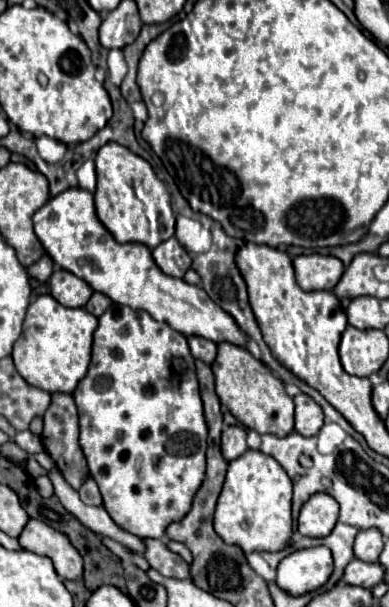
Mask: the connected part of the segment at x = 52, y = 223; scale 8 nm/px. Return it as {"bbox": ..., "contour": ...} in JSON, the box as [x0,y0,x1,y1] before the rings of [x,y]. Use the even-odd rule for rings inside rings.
{"bbox":[33,188,245,346],"contour":[[[69,188],[53,196],[33,216],[35,234],[47,254],[63,270],[73,272],[85,280],[95,292],[109,296],[113,302],[133,310],[145,310],[155,320],[167,322],[183,336],[201,336],[213,342],[231,342],[245,346],[245,334],[235,320],[223,312],[201,286],[187,284],[185,280],[167,276],[151,258],[145,244],[119,244],[95,214],[93,194],[81,188]]]}

